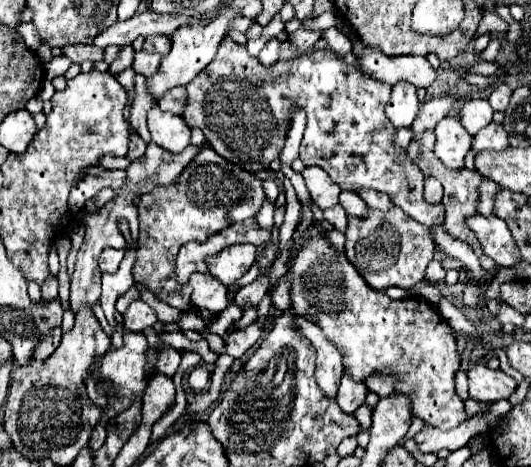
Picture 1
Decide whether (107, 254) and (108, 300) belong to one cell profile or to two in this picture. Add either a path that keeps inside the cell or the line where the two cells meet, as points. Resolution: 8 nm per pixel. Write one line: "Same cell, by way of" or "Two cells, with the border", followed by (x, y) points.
Two cells, with the border (101, 273), (116, 271), (116, 269), (118, 269), (119, 267), (119, 264), (122, 262), (122, 259), (124, 258), (125, 249)

